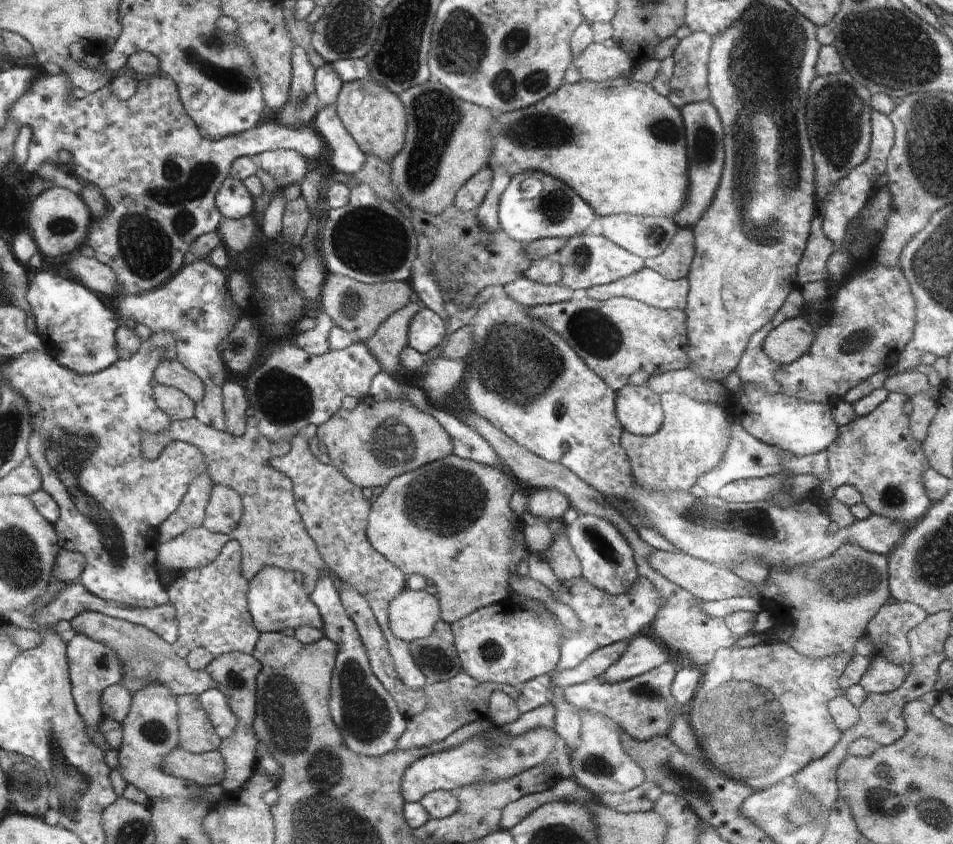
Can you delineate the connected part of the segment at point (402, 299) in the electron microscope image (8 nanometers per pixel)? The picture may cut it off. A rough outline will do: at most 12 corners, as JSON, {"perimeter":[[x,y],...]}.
{"perimeter":[[330,273],[323,310],[355,341],[416,298],[410,281],[366,284]]}

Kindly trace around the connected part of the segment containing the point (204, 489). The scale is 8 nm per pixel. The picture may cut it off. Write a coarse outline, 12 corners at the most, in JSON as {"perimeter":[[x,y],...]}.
{"perimeter":[[207,472],[162,524],[159,543],[203,527],[214,484]]}

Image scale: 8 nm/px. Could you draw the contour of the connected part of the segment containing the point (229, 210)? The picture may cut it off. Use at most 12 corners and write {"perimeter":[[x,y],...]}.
{"perimeter":[[228,177],[215,198],[225,218],[249,216],[255,200]]}

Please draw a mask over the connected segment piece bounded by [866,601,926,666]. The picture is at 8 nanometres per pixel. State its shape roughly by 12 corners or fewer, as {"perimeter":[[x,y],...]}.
{"perimeter":[[886,602],[866,628],[873,656],[908,666],[907,633],[924,622],[914,604]]}

